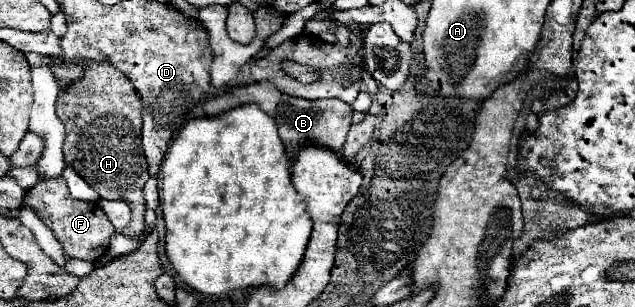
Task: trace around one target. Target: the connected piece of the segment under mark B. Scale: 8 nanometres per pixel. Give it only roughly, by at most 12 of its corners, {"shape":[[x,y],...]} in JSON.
{"shape":[[271,82],[237,86],[203,104],[217,116],[257,104],[295,160],[305,144],[339,152],[353,108],[303,100]]}

